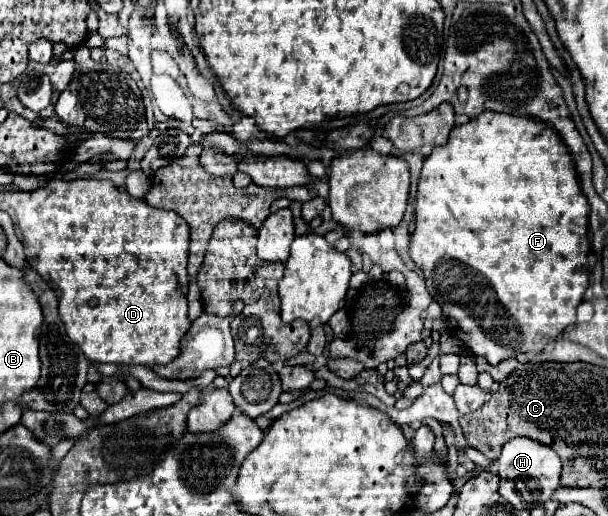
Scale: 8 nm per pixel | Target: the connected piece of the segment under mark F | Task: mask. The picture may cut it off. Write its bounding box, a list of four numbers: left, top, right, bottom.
[411,112,591,364]

